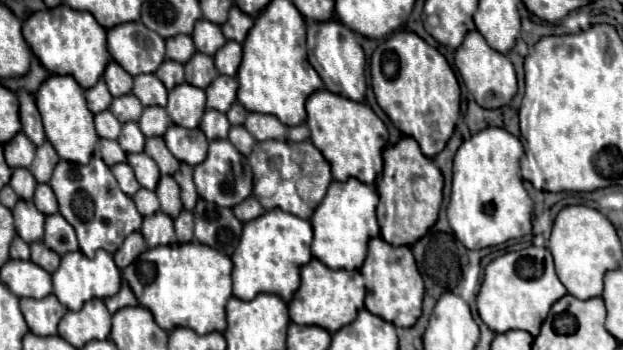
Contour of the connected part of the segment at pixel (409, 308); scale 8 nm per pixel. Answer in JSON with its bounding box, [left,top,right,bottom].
[361,236,423,328]

